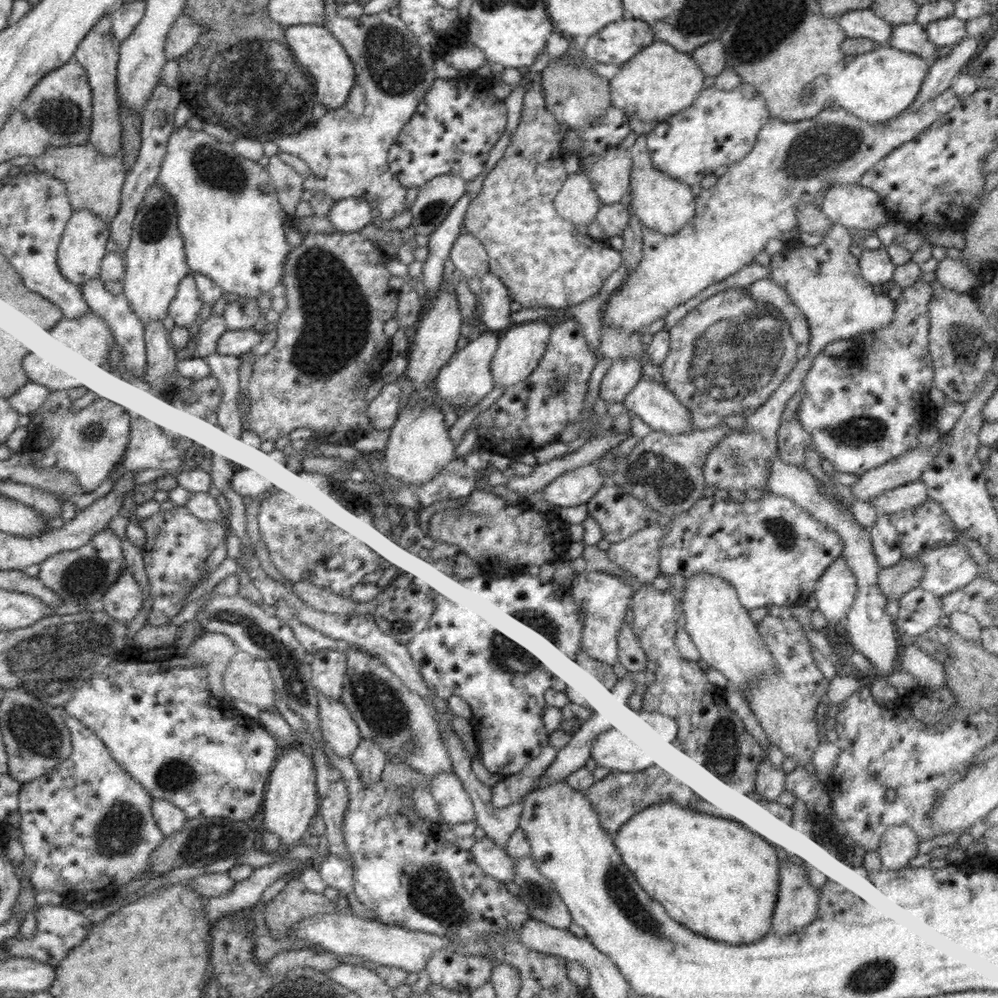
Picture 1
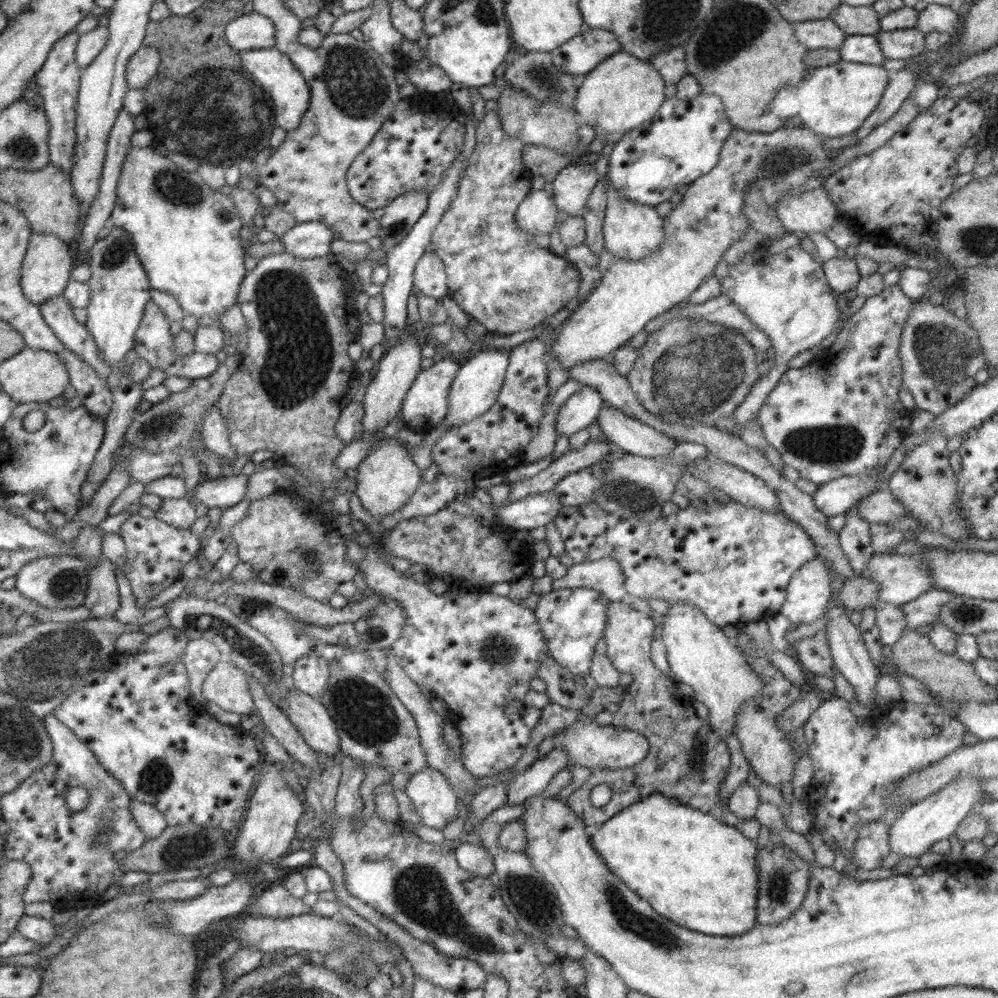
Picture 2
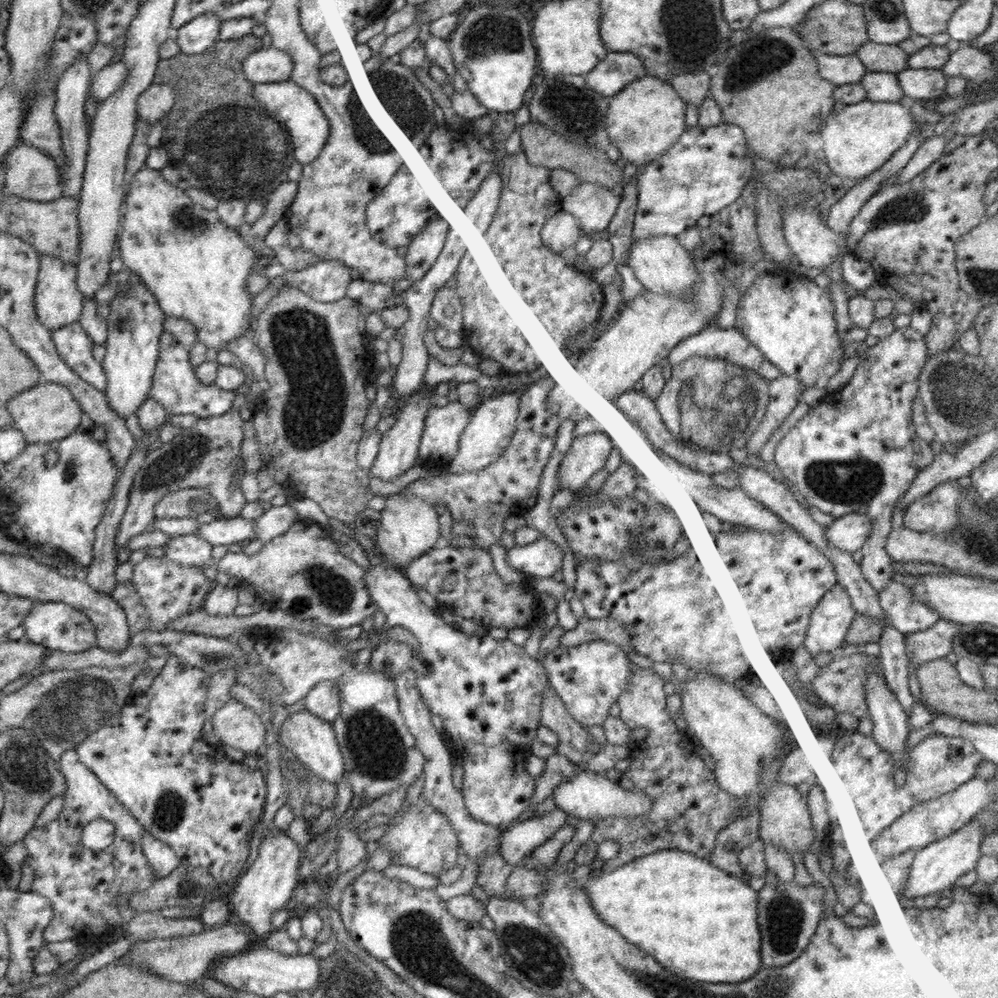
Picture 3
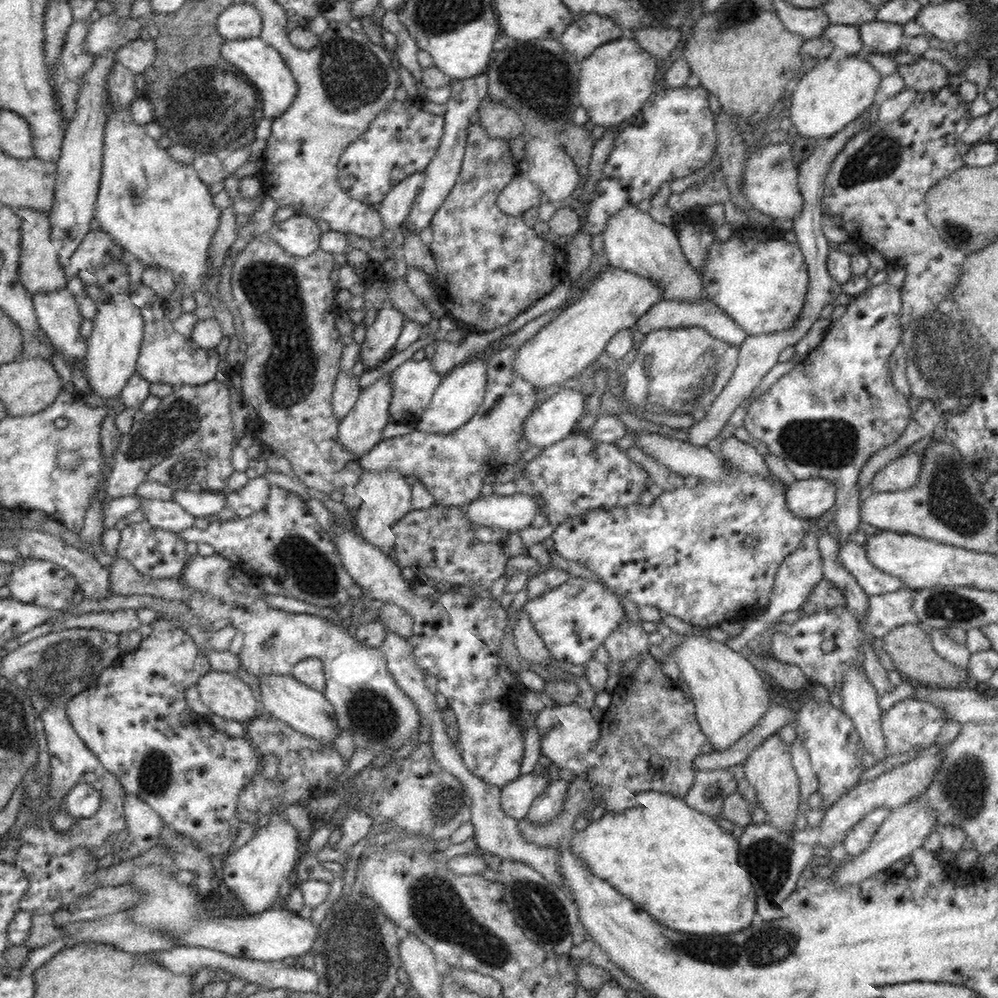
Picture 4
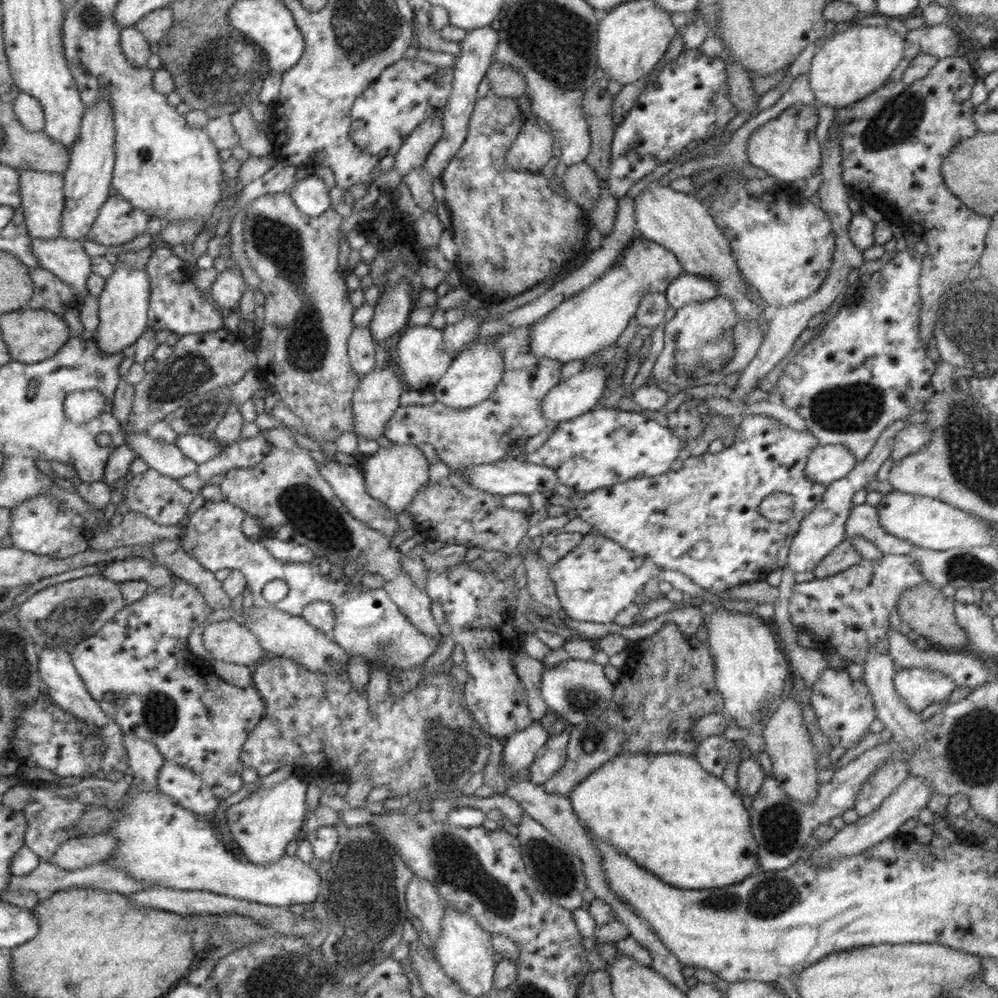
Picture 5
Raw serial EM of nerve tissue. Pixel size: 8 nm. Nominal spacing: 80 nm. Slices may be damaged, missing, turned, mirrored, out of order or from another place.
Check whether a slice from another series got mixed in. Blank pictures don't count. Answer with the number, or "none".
none

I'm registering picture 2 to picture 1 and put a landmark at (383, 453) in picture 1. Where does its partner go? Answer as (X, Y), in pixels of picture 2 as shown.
(353, 473)

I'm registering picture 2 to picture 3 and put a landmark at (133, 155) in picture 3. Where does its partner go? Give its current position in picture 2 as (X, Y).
(120, 118)

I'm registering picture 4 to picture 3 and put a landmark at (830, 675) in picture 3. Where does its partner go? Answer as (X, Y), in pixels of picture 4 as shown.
(798, 637)

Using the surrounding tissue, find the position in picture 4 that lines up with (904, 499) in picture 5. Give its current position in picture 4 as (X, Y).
(879, 536)

